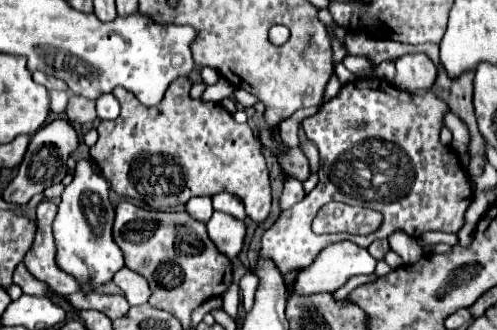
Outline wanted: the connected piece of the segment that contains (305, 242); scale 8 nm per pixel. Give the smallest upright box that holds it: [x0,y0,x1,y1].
[259,75,473,275]

